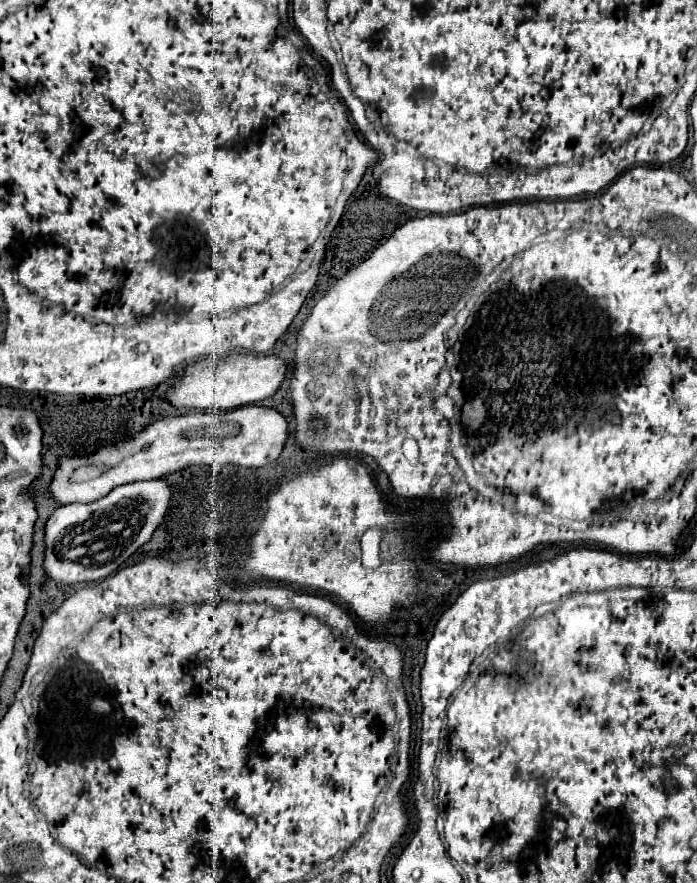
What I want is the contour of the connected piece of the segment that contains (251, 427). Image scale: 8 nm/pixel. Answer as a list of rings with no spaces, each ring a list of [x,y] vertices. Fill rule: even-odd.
[[[243,406],[233,412],[225,414],[187,414],[187,416],[173,416],[173,418],[163,418],[155,424],[151,424],[147,430],[135,434],[133,438],[105,446],[99,452],[83,458],[63,458],[55,478],[51,482],[51,496],[61,502],[61,504],[71,504],[71,502],[91,502],[101,498],[103,494],[111,492],[111,488],[137,482],[137,480],[153,480],[161,478],[163,474],[177,472],[187,466],[203,466],[203,464],[237,464],[237,466],[265,466],[273,462],[287,440],[287,420],[275,410],[275,408],[263,408],[263,406]]]

